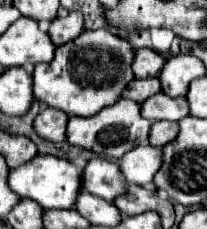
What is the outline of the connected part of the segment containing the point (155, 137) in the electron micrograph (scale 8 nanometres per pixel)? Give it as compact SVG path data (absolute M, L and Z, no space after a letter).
M153 121L149 131L149 143L155 147L163 147L167 141L175 139L177 123L175 121Z

